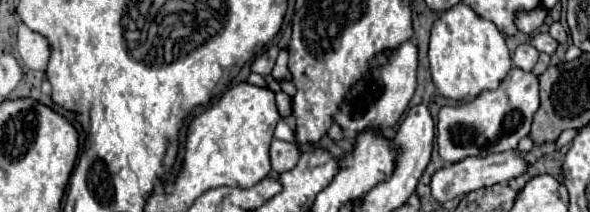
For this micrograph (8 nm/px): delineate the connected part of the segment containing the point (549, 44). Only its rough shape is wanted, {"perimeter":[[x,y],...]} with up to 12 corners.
{"perimeter":[[549,33],[533,35],[531,45],[553,57],[559,43]]}

